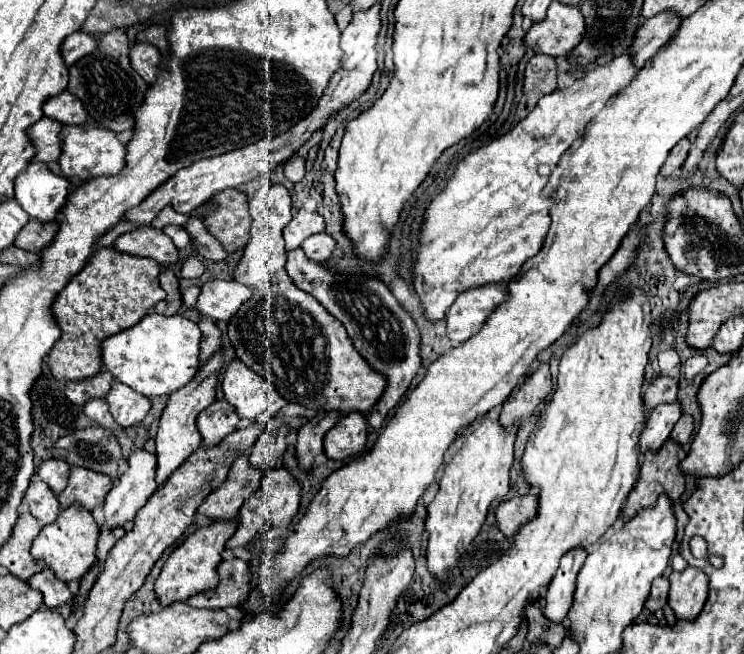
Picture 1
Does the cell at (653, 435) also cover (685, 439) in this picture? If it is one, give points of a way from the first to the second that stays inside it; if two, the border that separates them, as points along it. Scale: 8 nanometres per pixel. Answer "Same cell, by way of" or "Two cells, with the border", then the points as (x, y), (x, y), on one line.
Two cells, with the border (670, 438), (671, 431), (673, 430), (675, 423), (681, 418), (681, 415), (683, 413)

